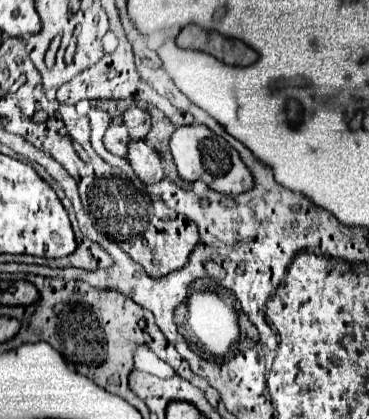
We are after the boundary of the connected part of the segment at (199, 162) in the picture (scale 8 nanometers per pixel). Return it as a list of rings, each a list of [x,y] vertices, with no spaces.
[[[194,122],[190,126],[178,126],[170,138],[170,150],[182,180],[188,182],[202,180],[212,190],[222,194],[240,194],[252,188],[252,174],[240,160],[238,152],[232,146],[228,146],[228,142],[222,136],[216,136],[204,124]]]

